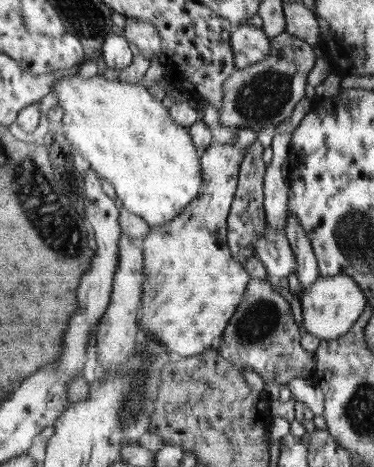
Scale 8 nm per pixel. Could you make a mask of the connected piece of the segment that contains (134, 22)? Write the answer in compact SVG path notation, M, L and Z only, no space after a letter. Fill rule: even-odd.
M127 17L124 30L124 37L129 40L131 45L137 47L140 55L146 58L160 56L163 49L161 47L161 34L159 34L157 26L136 17Z

